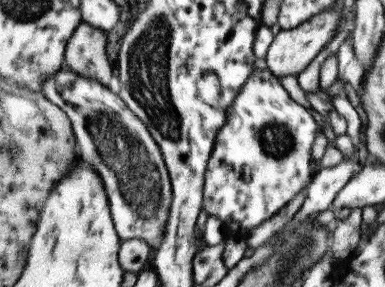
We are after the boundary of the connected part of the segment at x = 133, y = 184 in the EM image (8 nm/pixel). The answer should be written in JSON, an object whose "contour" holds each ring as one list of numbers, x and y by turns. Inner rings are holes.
{"contour":[[59,68,48,77,42,77,40,92,47,101,51,101,67,115,76,142,77,156,83,163,93,167,95,173,101,177,113,227,120,241,133,238,143,239,152,253,157,251,158,245,161,244,161,234,165,230,167,216,169,216,171,185,159,147,151,138,145,124,133,115,133,112,119,98,119,94,113,94,108,87,100,85,95,79,80,77,69,69]]}

